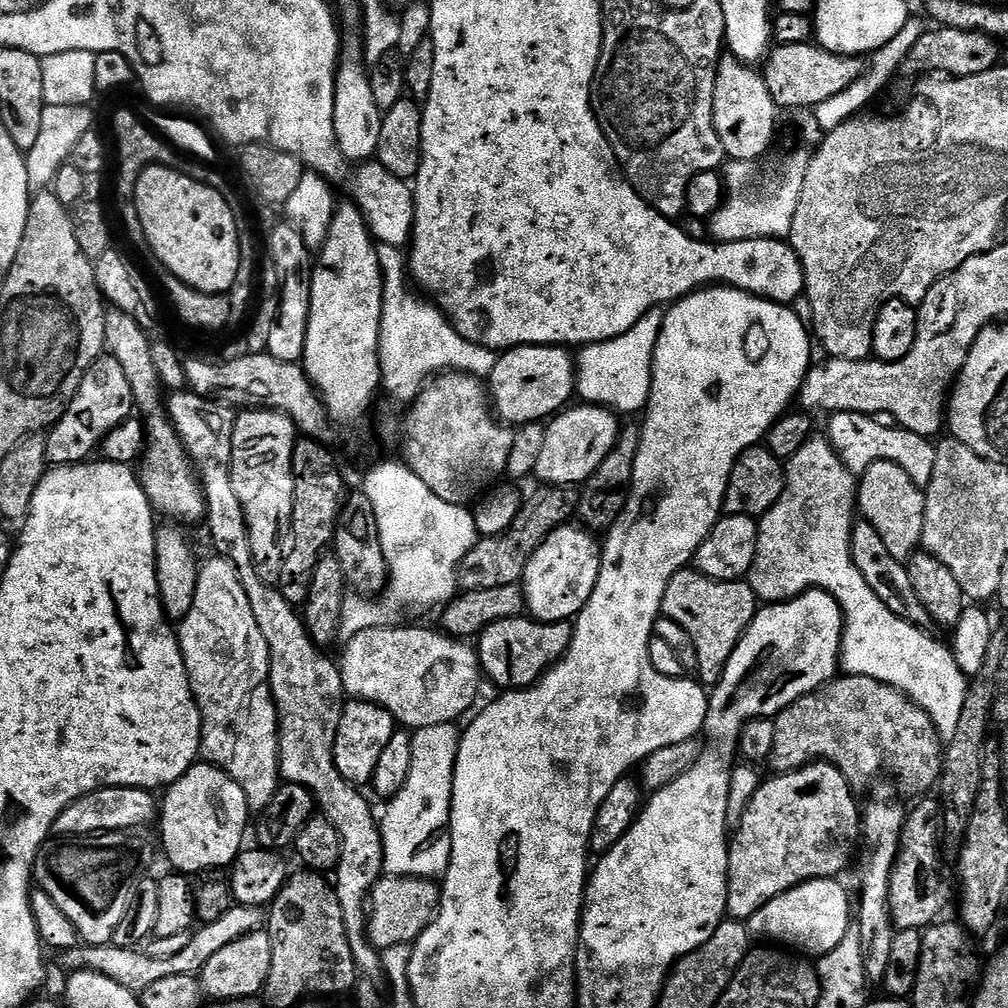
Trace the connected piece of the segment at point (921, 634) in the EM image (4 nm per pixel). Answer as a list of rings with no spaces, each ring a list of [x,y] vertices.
[[[813,438],[806,442],[806,446],[802,446],[802,450],[798,450],[798,454],[794,454],[794,458],[786,461],[784,470],[784,489],[782,496],[778,498],[778,502],[774,502],[774,506],[764,516],[759,517],[760,533],[758,534],[758,546],[756,547],[756,560],[752,563],[752,571],[748,573],[746,580],[751,584],[757,601],[767,602],[770,604],[778,604],[781,600],[792,600],[796,596],[800,596],[803,592],[809,592],[811,588],[821,588],[823,592],[829,592],[836,599],[838,606],[844,612],[844,633],[840,639],[840,672],[846,676],[865,676],[866,678],[874,678],[878,682],[882,682],[886,686],[894,686],[894,690],[898,690],[902,694],[909,696],[912,701],[930,716],[930,722],[934,722],[934,726],[941,741],[946,742],[953,737],[957,729],[958,721],[961,719],[962,706],[965,705],[969,677],[959,669],[958,662],[955,661],[955,654],[947,643],[935,640],[930,633],[921,625],[911,624],[902,618],[898,618],[898,614],[894,614],[894,610],[890,610],[890,606],[886,606],[886,602],[882,602],[882,598],[878,598],[878,594],[874,594],[874,590],[870,590],[870,586],[866,582],[866,578],[862,578],[862,570],[858,570],[858,566],[854,566],[854,558],[852,557],[852,526],[854,517],[858,512],[858,480],[852,474],[850,469],[843,464],[842,458],[835,451],[832,443],[827,438]]]

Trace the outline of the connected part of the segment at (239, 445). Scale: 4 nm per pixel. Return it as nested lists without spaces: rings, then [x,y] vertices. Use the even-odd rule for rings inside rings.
[[[262,408],[244,410],[237,415],[232,447],[234,494],[238,494],[238,502],[244,511],[252,561],[258,570],[258,578],[273,586],[279,585],[282,566],[292,549],[292,459],[297,439],[296,424],[285,412]]]

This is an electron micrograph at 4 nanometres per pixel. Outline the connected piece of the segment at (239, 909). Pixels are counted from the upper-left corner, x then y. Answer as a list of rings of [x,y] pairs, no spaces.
[[[233,903],[232,908],[226,910],[226,914],[222,914],[222,918],[214,918],[201,923],[192,932],[190,943],[178,954],[173,954],[171,958],[150,958],[147,951],[140,948],[123,948],[110,943],[77,946],[59,953],[58,959],[61,966],[68,968],[67,970],[80,972],[85,968],[91,972],[106,974],[106,978],[114,978],[118,986],[126,986],[126,990],[139,994],[146,990],[146,986],[151,986],[153,982],[158,982],[161,978],[174,978],[178,974],[196,976],[206,966],[206,962],[210,962],[210,958],[218,954],[218,950],[230,946],[230,942],[238,942],[238,938],[246,934],[261,931],[265,924],[265,909]]]

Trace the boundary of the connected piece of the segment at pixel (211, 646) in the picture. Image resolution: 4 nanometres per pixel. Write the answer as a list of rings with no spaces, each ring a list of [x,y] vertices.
[[[213,555],[211,559],[212,560],[208,561],[205,559],[200,565],[200,573],[198,574],[198,590],[194,590],[194,606],[190,606],[190,614],[186,614],[186,618],[179,621],[178,639],[180,642],[180,649],[182,650],[182,658],[184,659],[184,669],[188,672],[188,681],[192,687],[192,693],[196,699],[196,704],[200,707],[200,717],[204,719],[202,722],[202,738],[200,739],[200,750],[203,759],[207,761],[207,763],[213,764],[215,768],[221,768],[221,770],[230,778],[234,778],[234,782],[238,782],[238,786],[242,786],[242,794],[246,794],[246,802],[248,803],[249,809],[251,809],[253,813],[259,814],[266,806],[270,806],[270,798],[274,798],[274,794],[278,791],[282,783],[282,777],[280,775],[280,723],[276,717],[276,703],[272,701],[272,687],[268,681],[268,675],[270,674],[270,650],[266,646],[266,638],[262,638],[262,630],[258,630],[258,621],[254,619],[254,610],[250,610],[250,598],[246,598],[246,590],[238,578],[238,570],[231,564],[231,562],[229,562],[229,560],[225,560],[223,556]]]

